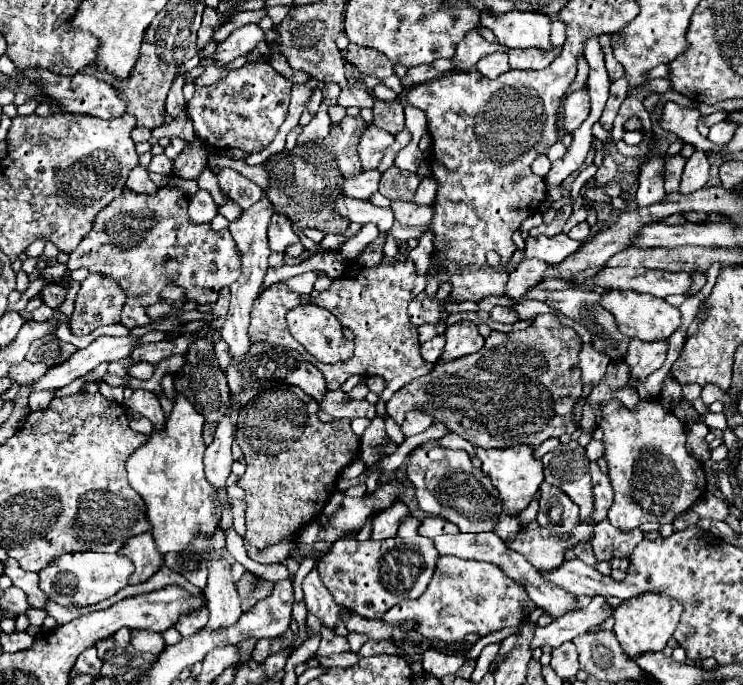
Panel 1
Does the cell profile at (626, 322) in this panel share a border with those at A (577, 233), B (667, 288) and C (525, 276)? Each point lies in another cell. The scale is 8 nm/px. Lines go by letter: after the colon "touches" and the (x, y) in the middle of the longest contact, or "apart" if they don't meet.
A: apart
B: touches (638, 292)
C: apart

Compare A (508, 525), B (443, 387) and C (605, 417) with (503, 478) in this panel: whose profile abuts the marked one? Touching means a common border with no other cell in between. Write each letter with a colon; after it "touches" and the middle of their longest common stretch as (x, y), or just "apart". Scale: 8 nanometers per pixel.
A: touches (510, 514)
B: touches (505, 447)
C: apart

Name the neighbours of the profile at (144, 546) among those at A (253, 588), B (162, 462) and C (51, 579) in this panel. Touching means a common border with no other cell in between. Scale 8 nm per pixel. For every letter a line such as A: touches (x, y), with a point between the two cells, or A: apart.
A: apart
B: touches (155, 544)
C: touches (131, 562)

